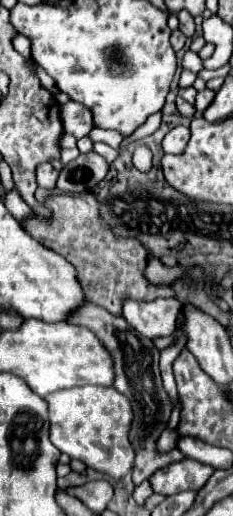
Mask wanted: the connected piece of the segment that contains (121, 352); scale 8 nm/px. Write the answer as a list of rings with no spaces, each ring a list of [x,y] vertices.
[[[85,302],[81,306],[77,306],[69,316],[69,322],[73,324],[81,324],[87,326],[89,330],[97,332],[99,340],[105,344],[105,348],[111,352],[113,362],[115,362],[115,384],[113,388],[119,390],[121,394],[125,394],[131,404],[133,404],[133,428],[131,428],[131,444],[135,448],[135,466],[133,466],[133,482],[141,484],[143,480],[147,480],[153,472],[157,472],[159,468],[173,464],[177,460],[183,460],[183,452],[181,450],[171,450],[167,454],[159,454],[155,452],[155,440],[159,438],[159,434],[167,428],[167,420],[171,416],[171,402],[167,398],[167,392],[163,390],[161,384],[161,374],[159,374],[159,350],[155,348],[153,340],[141,336],[135,328],[129,328],[127,320],[113,316],[109,312],[105,312],[105,308]]]

